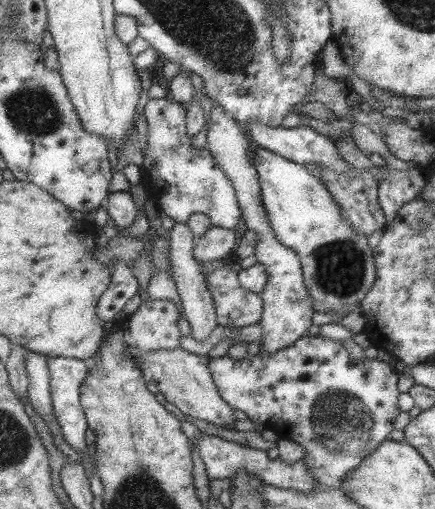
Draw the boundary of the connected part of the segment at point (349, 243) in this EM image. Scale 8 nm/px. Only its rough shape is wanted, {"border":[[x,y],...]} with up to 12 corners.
{"border":[[252,148],[262,210],[313,311],[376,281],[366,236],[304,165]]}

